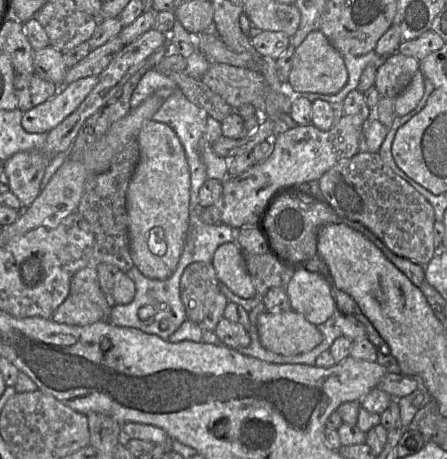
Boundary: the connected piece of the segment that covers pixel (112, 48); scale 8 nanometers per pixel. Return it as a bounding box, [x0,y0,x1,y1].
[63,35,124,86]

